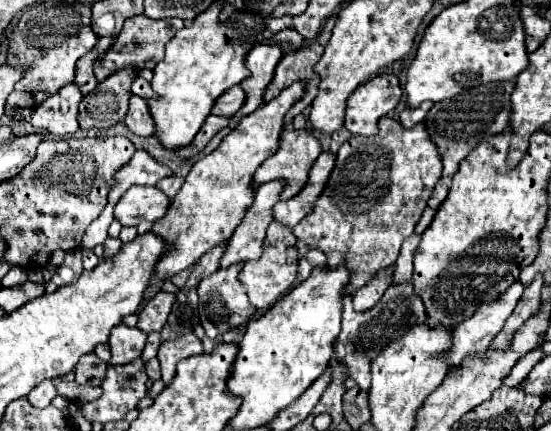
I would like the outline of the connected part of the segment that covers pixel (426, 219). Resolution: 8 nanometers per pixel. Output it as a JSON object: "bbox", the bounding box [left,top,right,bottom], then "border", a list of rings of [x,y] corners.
{"bbox":[415,207,436,236],"border":[[[430,207],[425,208],[420,220],[417,222],[417,226],[415,226],[415,234],[417,234],[417,236],[421,236],[421,234],[423,234],[423,230],[425,230],[425,228],[431,224],[435,214],[436,210]]]}

